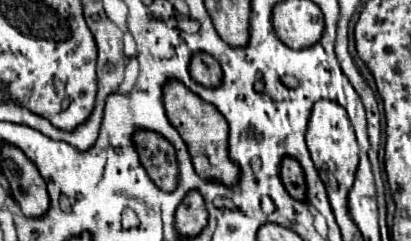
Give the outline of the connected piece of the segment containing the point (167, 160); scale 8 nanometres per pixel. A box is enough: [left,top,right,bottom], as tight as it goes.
[135,131,179,191]

